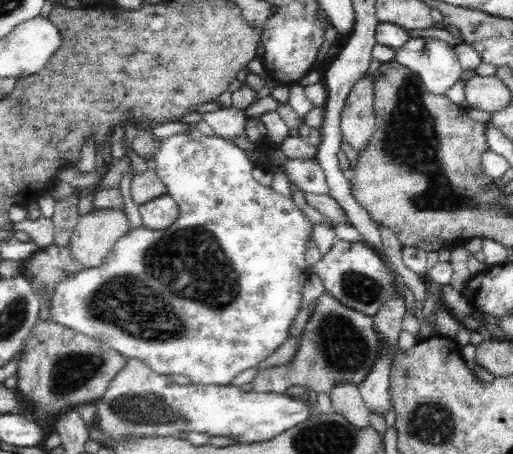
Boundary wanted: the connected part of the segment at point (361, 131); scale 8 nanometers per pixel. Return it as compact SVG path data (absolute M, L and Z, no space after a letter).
M365 72L349 90L340 114L342 136L359 152L375 130L374 75Z

